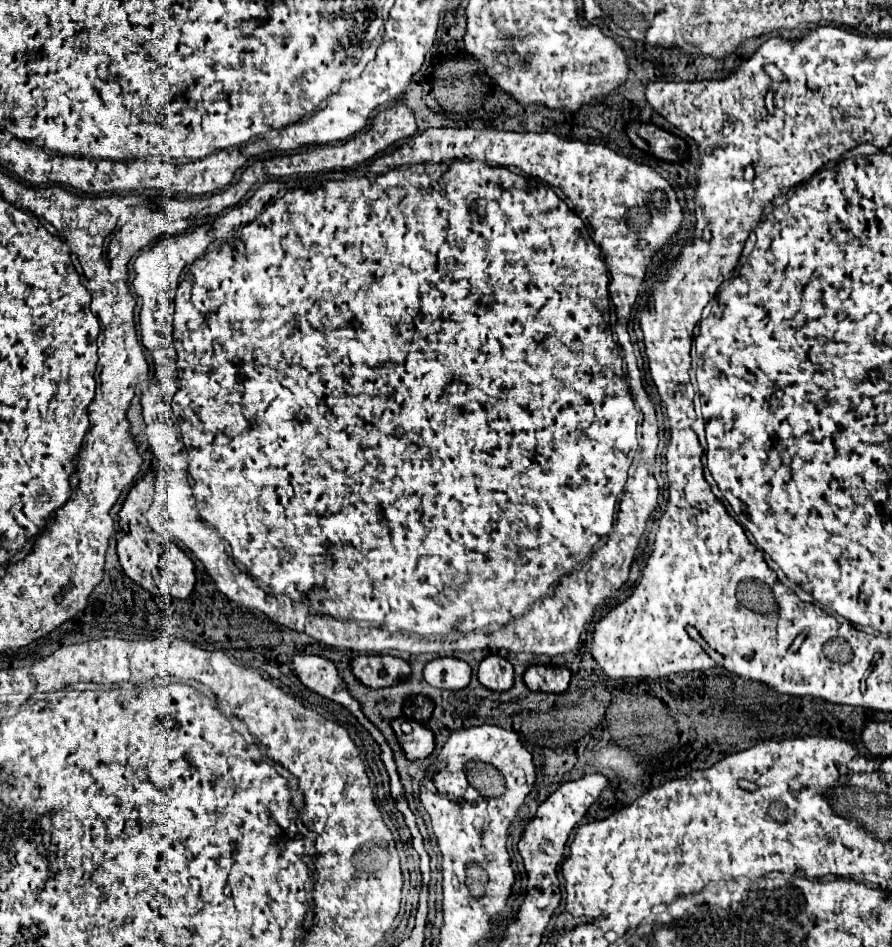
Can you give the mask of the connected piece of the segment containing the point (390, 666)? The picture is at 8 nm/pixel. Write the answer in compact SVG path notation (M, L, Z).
M356 656L350 662L352 674L370 688L388 688L400 684L410 674L410 664L394 656Z

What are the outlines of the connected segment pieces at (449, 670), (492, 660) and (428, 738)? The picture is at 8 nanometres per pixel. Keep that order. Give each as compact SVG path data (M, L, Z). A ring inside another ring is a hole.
M436 658L426 664L424 678L430 686L460 690L470 682L470 666L458 658Z
M492 654L492 656L486 656L478 668L478 680L482 686L494 690L494 692L504 692L504 690L510 690L512 684L514 684L514 670L512 670L512 664L498 656L498 654Z
M396 718L394 732L396 732L396 738L398 738L398 742L400 742L400 746L402 746L408 760L426 758L426 756L432 754L434 734L428 732L428 728L418 724L416 720Z

